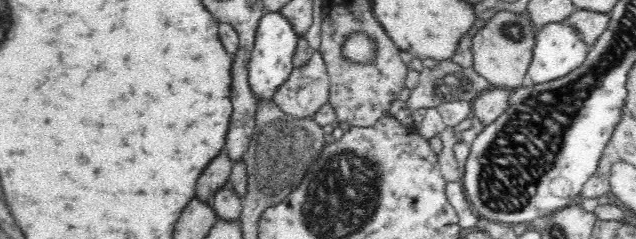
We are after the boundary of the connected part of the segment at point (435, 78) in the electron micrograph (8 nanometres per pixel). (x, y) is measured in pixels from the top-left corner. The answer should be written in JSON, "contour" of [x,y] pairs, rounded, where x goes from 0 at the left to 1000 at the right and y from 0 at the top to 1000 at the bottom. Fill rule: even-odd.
{"contour":[[[711,243],[686,251],[681,280],[667,285],[660,301],[660,335],[656,360],[646,377],[643,414],[637,427],[637,456],[656,464],[656,456],[687,452],[693,431],[706,423],[731,418],[742,427],[753,389],[774,360],[761,322],[756,322],[744,285],[728,280],[715,264]]]}

